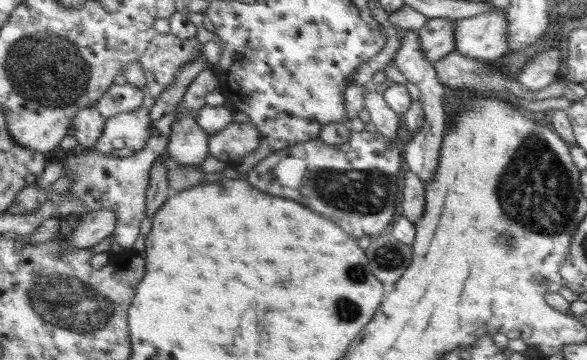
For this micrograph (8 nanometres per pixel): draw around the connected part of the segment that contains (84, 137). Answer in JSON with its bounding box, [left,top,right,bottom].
[74,108,107,149]

